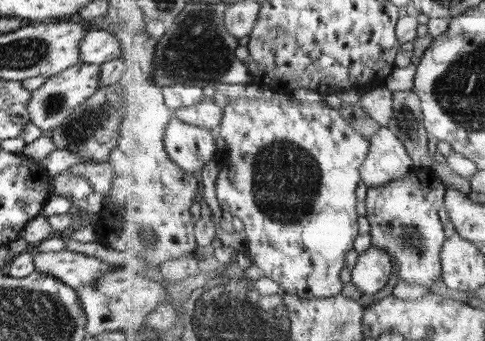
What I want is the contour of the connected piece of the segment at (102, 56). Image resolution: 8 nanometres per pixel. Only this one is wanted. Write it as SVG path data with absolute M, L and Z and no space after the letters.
M89 24L79 45L79 61L100 65L121 55L119 41L106 30L95 29Z

